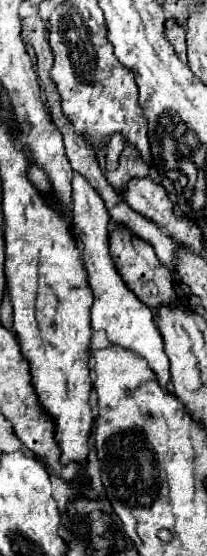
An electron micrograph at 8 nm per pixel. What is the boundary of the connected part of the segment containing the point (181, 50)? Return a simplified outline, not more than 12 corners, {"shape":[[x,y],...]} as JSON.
{"shape":[[175,20],[165,22],[165,36],[179,60],[185,56],[185,28]]}

